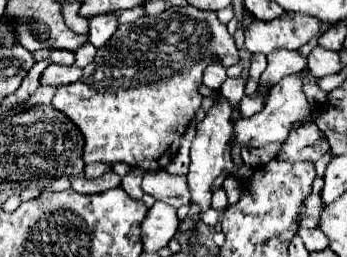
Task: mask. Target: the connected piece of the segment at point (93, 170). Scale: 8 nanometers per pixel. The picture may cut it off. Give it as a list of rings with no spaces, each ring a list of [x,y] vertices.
[[[95,163],[85,165],[85,176],[88,179],[94,179],[102,176],[105,172],[111,170],[111,165],[106,163]]]

